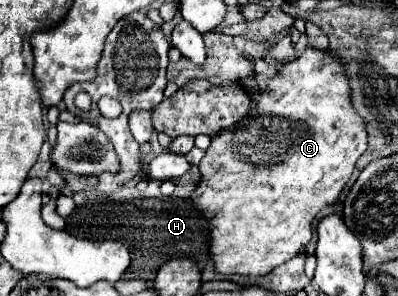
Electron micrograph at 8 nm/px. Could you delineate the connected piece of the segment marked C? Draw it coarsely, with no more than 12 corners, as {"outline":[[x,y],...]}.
{"outline":[[308,47],[212,137],[192,201],[218,273],[312,239],[368,145]]}

